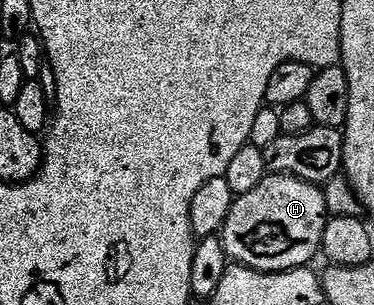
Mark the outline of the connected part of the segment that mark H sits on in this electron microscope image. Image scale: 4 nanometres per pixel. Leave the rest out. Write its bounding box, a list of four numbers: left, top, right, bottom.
[221,174,328,271]

